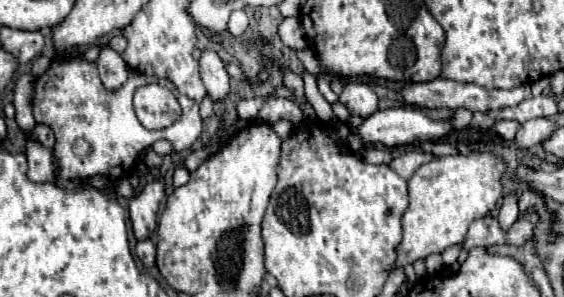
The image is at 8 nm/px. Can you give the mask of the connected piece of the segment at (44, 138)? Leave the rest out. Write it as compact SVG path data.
M37 124L37 126L33 128L31 140L39 140L39 144L43 144L43 146L49 148L49 150L55 146L55 136L53 136L51 128L45 126L45 124Z

